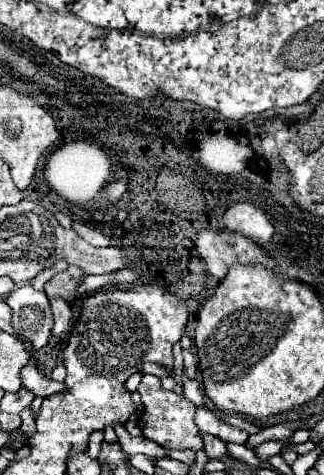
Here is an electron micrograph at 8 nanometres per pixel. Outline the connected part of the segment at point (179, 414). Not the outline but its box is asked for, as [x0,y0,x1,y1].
[138,374,204,450]

